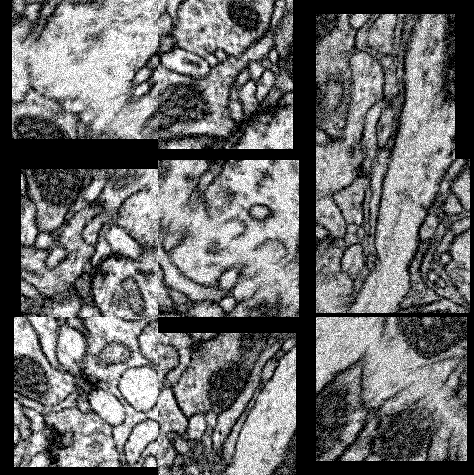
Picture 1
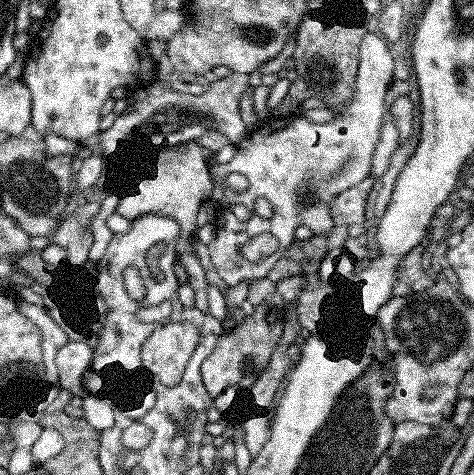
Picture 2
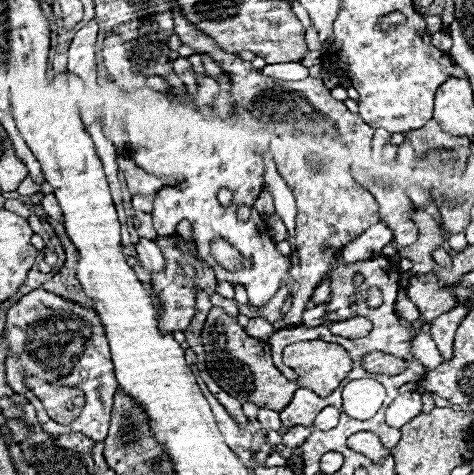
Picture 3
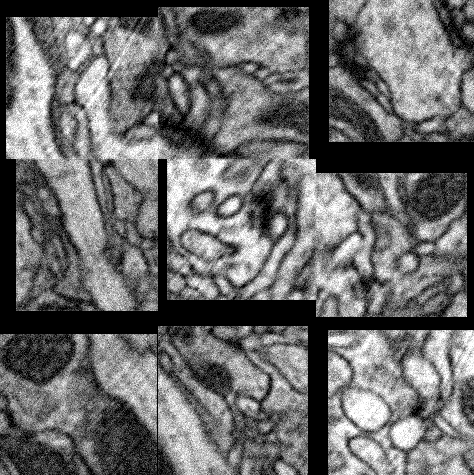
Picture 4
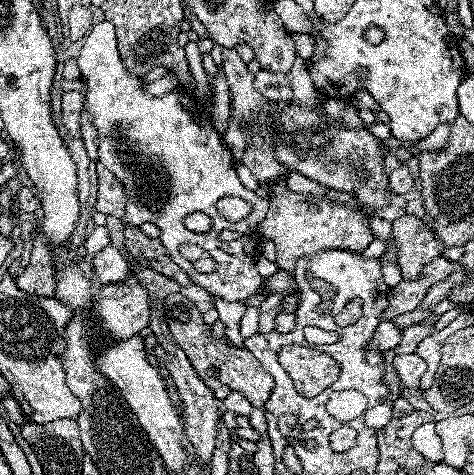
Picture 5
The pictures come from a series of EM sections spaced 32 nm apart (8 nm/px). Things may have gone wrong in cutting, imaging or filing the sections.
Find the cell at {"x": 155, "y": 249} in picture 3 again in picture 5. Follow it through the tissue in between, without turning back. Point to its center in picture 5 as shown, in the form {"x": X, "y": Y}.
{"x": 112, "y": 271}

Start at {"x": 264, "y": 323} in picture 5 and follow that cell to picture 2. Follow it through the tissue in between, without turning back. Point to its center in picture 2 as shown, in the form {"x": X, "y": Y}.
{"x": 173, "y": 184}

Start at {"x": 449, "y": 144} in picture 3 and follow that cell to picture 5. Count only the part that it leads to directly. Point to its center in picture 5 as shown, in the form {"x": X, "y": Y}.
{"x": 459, "y": 188}

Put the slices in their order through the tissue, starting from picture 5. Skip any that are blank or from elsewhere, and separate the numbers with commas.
5, 2, 4, 1, 3

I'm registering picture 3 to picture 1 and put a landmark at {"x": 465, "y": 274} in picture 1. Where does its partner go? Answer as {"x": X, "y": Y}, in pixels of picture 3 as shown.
{"x": 18, "y": 257}

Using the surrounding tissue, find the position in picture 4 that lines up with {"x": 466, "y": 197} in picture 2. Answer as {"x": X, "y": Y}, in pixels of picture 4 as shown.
{"x": 27, "y": 178}

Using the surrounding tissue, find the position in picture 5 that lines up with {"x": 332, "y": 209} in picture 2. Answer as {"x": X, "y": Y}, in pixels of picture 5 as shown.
{"x": 126, "y": 199}

